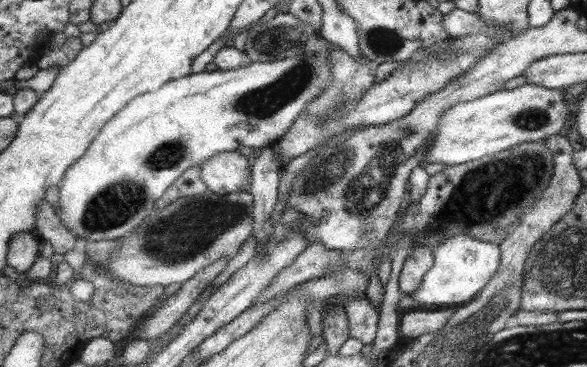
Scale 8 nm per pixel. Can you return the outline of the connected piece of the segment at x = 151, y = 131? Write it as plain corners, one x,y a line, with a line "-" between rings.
316,33
309,37
304,52
297,55
293,54
291,58
283,58
275,62
249,62
245,66
236,68
235,70
221,70
218,68
210,72
192,72
177,80
167,81
153,92
133,98
132,101
129,101
119,113
103,126
95,140
89,145
84,156
75,162
75,164
72,164
68,172
65,173
64,180
61,181
59,186
59,204
56,213
62,222
61,224
67,230
74,233
77,238
85,238
88,242
111,241
125,238
133,230
137,229
141,225
141,222
145,221
146,217
149,217
151,210
155,209
156,203
164,197
167,189
175,184
185,171
195,166
203,165
205,161
215,157
217,154
236,151
239,146
247,146
247,148
269,147
292,128
292,124
301,116
301,113
305,112
309,102
312,102
312,98
316,97
316,94
319,94
321,90
327,88
331,82
331,58
328,58
328,54
332,52
332,46
331,42
328,42
319,33

